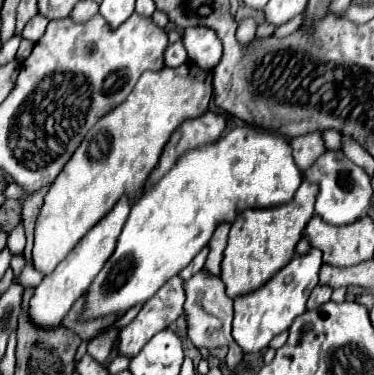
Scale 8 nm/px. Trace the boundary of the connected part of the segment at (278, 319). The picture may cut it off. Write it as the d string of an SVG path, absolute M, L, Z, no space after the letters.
M311 248L303 256L295 256L285 268L281 268L269 282L257 288L253 294L235 298L235 318L233 318L233 338L245 354L257 354L269 346L273 336L287 330L293 320L305 312L307 298L317 286L321 254L317 248Z

